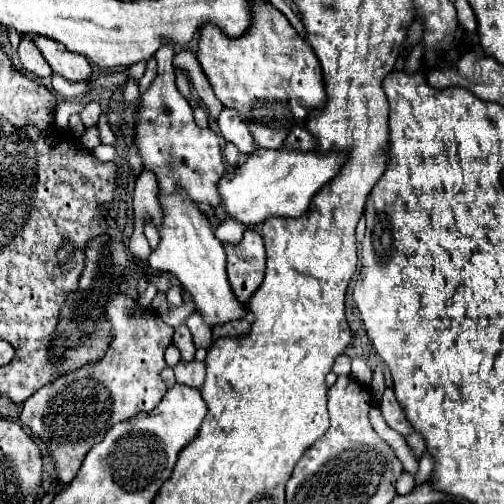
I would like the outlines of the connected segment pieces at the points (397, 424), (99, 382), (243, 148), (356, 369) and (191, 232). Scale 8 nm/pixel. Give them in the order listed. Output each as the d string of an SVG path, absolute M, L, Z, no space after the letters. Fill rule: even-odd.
M386 389L384 391L384 397L380 401L380 409L382 409L382 415L384 415L384 421L388 423L388 427L392 427L394 431L398 431L400 435L408 437L412 433L412 427L410 423L406 421L400 405L396 403L396 397L394 397L394 391L392 389Z
M122 293L108 301L106 317L112 323L114 341L102 361L62 375L40 389L44 397L32 395L24 401L20 421L48 445L56 461L58 479L64 483L76 477L88 449L104 437L106 429L142 411L152 411L166 393L160 371L166 367L164 351L172 343L174 329L150 311L130 315L132 305L134 301Z
M222 109L220 117L218 117L218 127L220 127L222 137L226 141L234 143L240 153L244 153L244 155L252 155L254 153L256 141L250 135L244 119L234 109Z
M352 359L352 377L362 383L368 385L372 379L372 369L362 361L362 359Z
M160 193L158 203L162 209L160 243L150 253L148 263L158 273L172 273L190 293L196 311L202 315L204 323L214 329L236 319L244 319L248 307L242 305L226 277L226 253L222 241L216 239L208 217L198 209L198 205L188 197L188 193Z

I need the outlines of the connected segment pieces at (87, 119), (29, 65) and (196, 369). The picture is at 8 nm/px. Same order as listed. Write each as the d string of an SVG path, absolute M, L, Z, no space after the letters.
M88 103L84 107L84 111L80 113L80 117L82 117L82 123L84 123L86 129L94 127L98 123L98 117L100 117L100 105L98 103Z
M20 35L20 45L18 45L18 57L24 69L28 69L30 73L38 75L38 77L50 77L52 69L48 65L48 61L44 61L42 53L36 49L34 41L30 35Z
M190 361L190 363L178 363L174 367L176 373L176 383L178 385L188 385L192 389L202 389L204 377L206 377L206 367L200 361Z

